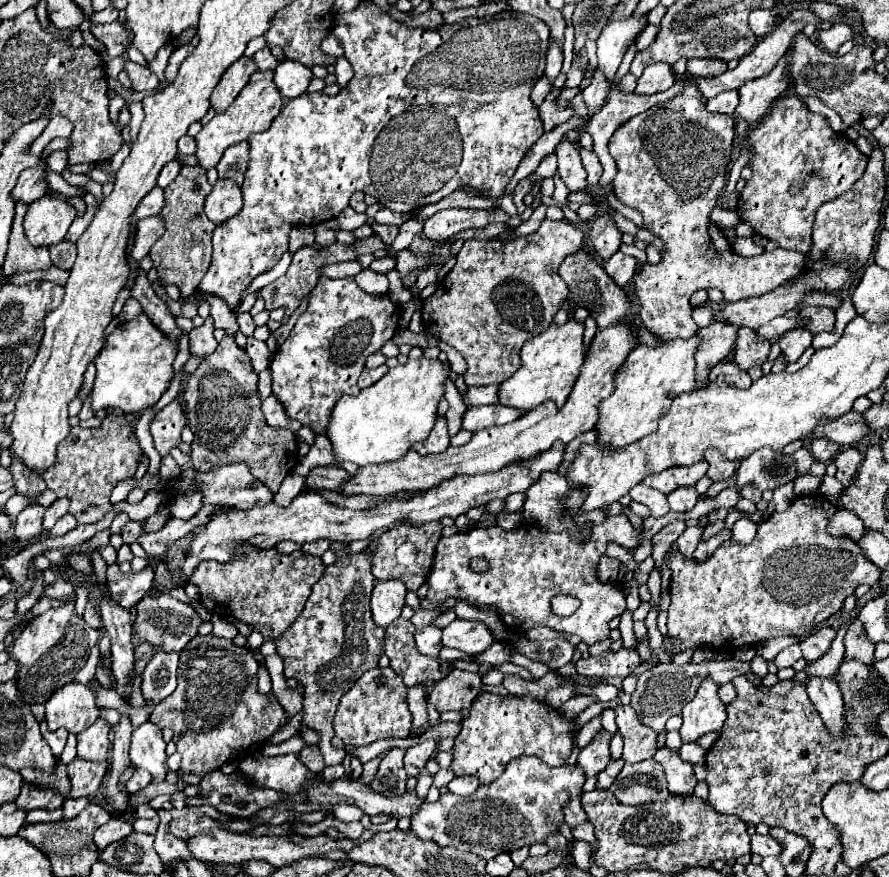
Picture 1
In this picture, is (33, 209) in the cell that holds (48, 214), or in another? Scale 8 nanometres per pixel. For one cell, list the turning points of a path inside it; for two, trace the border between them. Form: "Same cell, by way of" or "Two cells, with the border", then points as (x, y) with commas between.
Same cell, by way of (41, 214)

